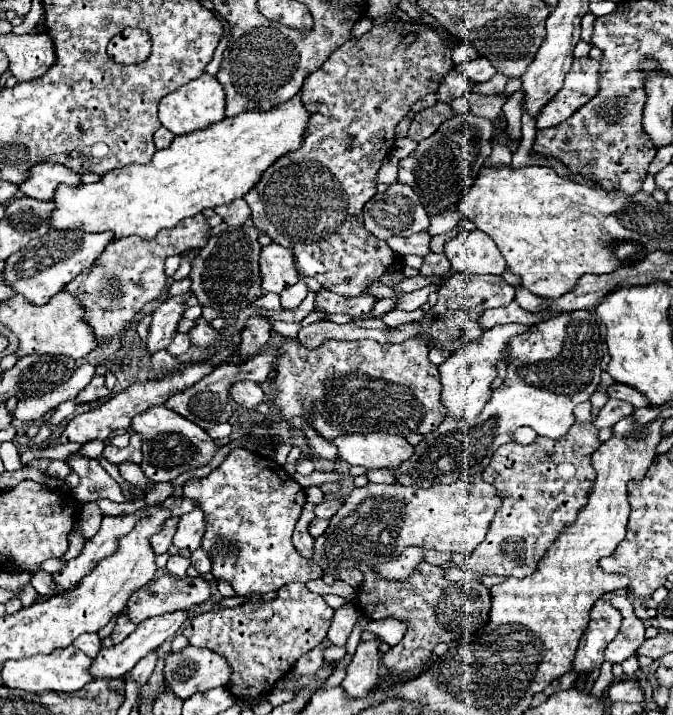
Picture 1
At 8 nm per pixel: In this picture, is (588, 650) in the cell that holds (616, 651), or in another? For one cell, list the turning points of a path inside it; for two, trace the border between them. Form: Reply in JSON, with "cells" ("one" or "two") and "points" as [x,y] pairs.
{"cells":"two","points":[[605,661],[605,648],[615,639],[622,624],[621,613],[610,601]]}

